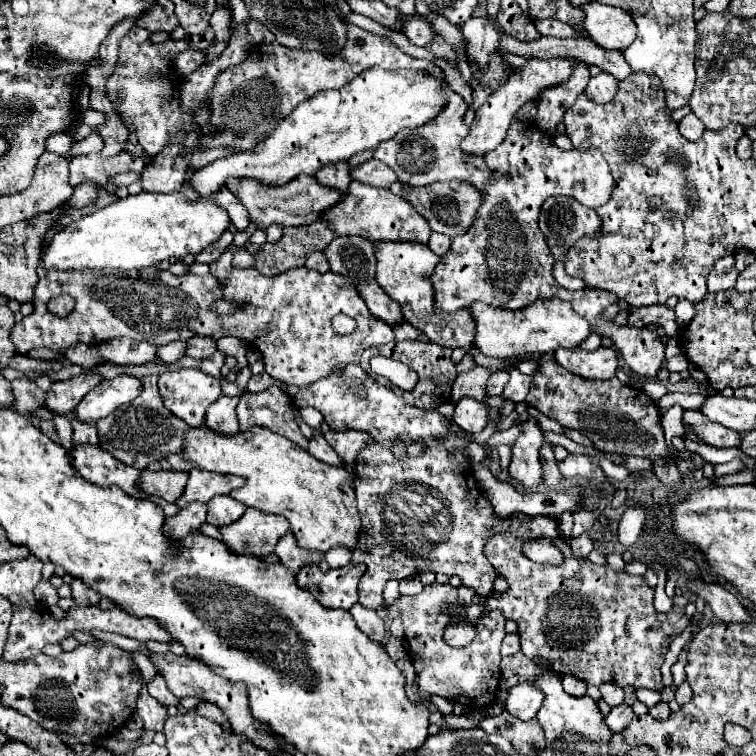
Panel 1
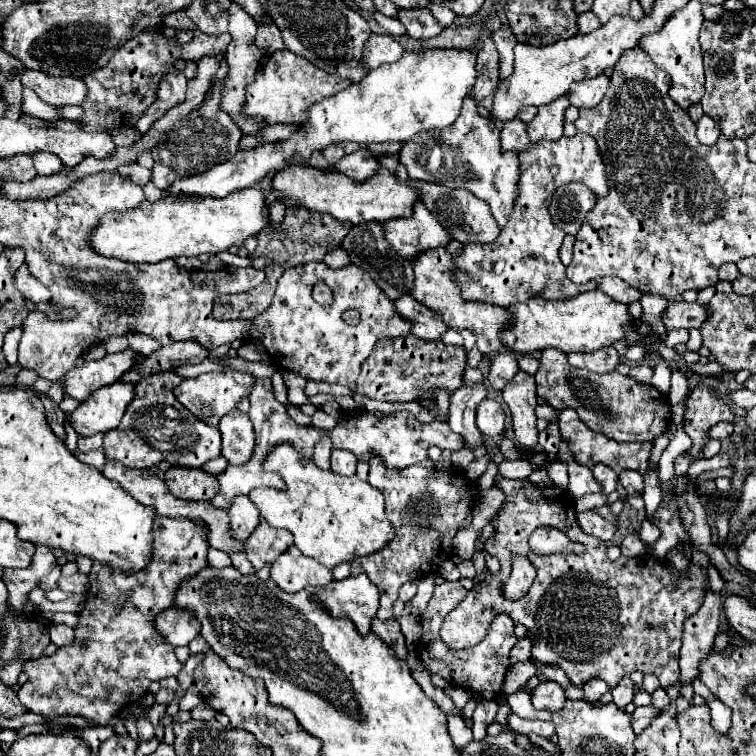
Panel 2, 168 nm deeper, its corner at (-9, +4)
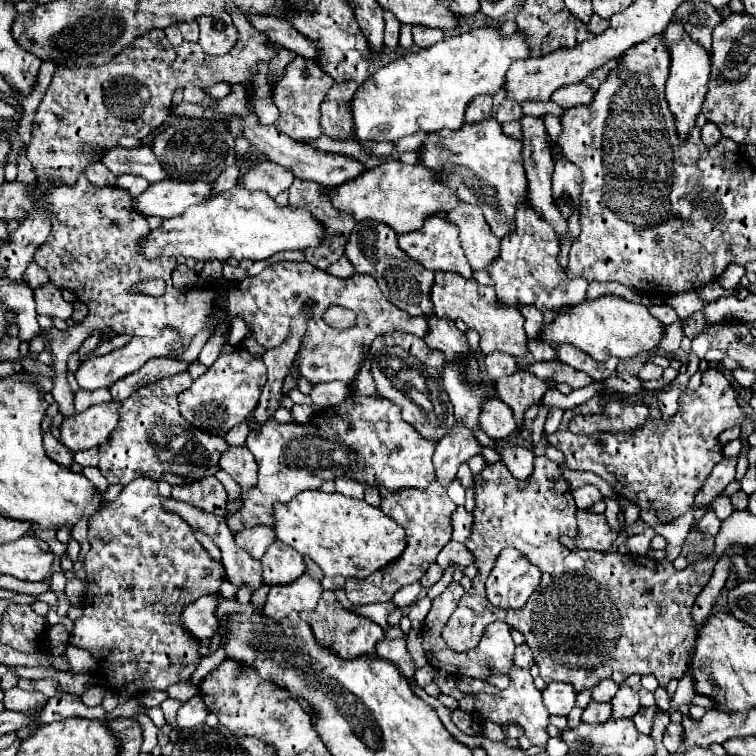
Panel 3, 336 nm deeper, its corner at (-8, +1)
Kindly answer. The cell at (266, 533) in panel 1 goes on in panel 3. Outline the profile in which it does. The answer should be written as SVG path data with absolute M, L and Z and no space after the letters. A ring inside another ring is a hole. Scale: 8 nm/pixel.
M271 543L271 547L261 557L263 563L263 581L267 585L283 585L295 581L305 571L303 557L285 543Z

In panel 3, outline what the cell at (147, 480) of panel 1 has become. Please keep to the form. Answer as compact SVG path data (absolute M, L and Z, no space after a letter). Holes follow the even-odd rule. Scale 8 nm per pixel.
M217 477L199 479L199 483L173 485L171 497L197 505L215 515L223 515L227 511L227 491Z

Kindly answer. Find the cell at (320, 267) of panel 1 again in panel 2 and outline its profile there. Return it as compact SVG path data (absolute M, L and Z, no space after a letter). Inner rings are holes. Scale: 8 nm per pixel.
M336 248L336 252L328 252L328 256L324 256L324 264L330 268L344 268L350 264L350 260L342 248Z

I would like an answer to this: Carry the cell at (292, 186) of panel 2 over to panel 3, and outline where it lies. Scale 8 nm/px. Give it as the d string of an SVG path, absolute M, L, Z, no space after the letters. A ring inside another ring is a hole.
M387 161L379 167L367 169L353 181L339 187L329 187L325 195L331 199L337 211L347 211L355 221L373 219L387 223L395 233L409 233L423 227L423 219L435 213L447 213L457 203L459 197L441 183L441 179L423 165L403 165L401 161Z

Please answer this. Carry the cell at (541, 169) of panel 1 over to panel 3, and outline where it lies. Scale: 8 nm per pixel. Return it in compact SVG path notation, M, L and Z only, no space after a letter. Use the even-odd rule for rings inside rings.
M529 199L519 201L515 213L515 231L501 239L499 259L487 267L489 277L495 281L497 303L503 307L525 307L531 305L539 311L559 311L569 305L579 305L587 293L589 281L569 279L563 267L559 267L559 237L555 229L531 207ZM585 287L585 289L583 289Z

